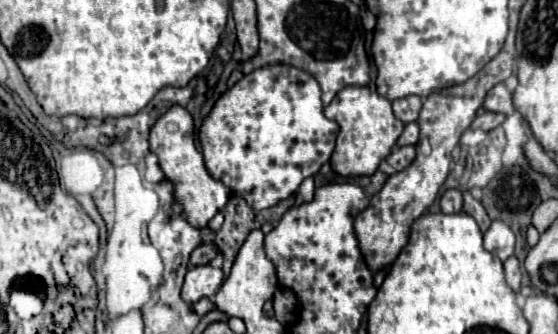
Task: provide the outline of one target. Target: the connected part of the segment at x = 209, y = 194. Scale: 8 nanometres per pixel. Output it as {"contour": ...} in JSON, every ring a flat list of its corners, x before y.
{"contour":[[174,104,160,120,156,120,150,130,150,150,158,156,160,168,172,182,174,198,182,204,182,212,190,226,204,228,226,206,230,194,220,180,212,180,212,176,208,176,202,154,194,144,194,124,186,108]]}

